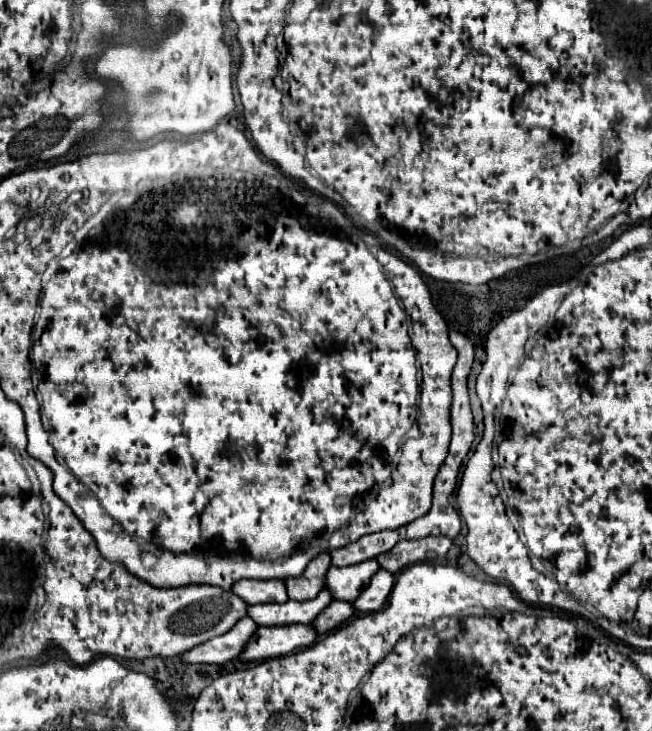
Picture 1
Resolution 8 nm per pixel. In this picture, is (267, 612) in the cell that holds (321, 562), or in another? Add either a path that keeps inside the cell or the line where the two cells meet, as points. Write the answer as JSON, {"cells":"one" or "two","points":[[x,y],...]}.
{"cells":"two","points":[[289,600],[304,602],[310,599],[314,599],[314,597],[318,596],[318,593],[320,591],[323,591],[323,588]]}

